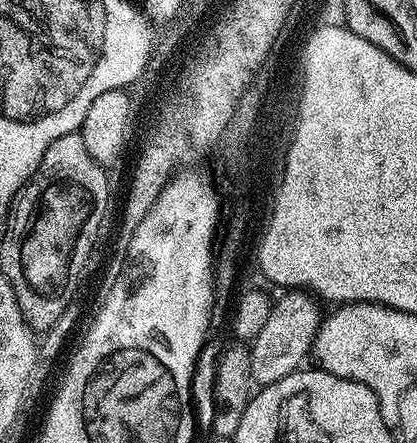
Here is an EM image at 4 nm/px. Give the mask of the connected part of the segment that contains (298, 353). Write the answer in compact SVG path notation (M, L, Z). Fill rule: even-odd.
M285 291L281 298L277 297L273 302L270 318L264 324L263 329L256 338L251 341L253 362L251 371L254 382L258 386L270 385L279 379L283 379L288 373L302 368L301 361L310 356L313 341L317 337L317 328L322 323L323 312L316 296L305 291Z

